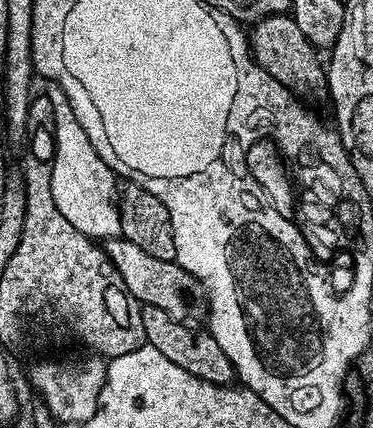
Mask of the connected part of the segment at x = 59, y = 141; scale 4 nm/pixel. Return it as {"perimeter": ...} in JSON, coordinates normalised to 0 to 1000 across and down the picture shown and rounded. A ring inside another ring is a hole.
{"perimeter":[[[142,187],[126,189],[121,199],[118,217],[129,234],[139,234],[139,262],[150,280],[150,346],[145,376],[134,381],[139,467],[150,467],[150,486],[161,486],[172,514],[182,514],[193,533],[255,561],[314,556],[327,535],[311,470],[311,409],[273,371],[268,355],[257,355],[252,332],[236,327],[231,297],[214,290],[214,280],[204,280],[204,262],[164,201]]]}

